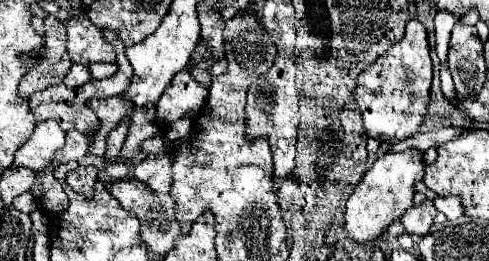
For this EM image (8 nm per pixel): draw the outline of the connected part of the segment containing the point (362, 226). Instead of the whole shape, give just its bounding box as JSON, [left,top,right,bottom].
[345,150,423,244]

